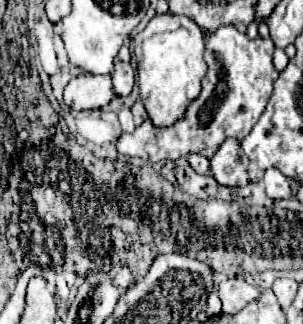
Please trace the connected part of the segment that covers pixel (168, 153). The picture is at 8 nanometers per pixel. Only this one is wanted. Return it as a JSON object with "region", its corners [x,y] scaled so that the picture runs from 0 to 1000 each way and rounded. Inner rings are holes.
{"region":[[[769,77],[723,83],[716,96],[683,108],[683,127],[690,139],[677,157],[677,188],[690,213],[663,250],[670,281],[657,287],[650,306],[630,312],[624,336],[611,343],[611,361],[558,392],[512,392],[485,367],[465,392],[446,392],[439,410],[413,410],[386,435],[386,460],[399,472],[426,485],[465,485],[498,503],[545,491],[578,497],[624,472],[657,472],[696,491],[749,423],[795,435],[822,410],[822,398],[835,398],[835,386],[875,343],[875,324],[901,287],[901,262],[921,238],[921,219],[901,207],[901,157],[908,157],[901,127],[888,114],[828,120],[809,102],[789,102]],[[723,225],[749,256],[749,281],[729,293],[723,293],[723,256],[729,256]]]}

